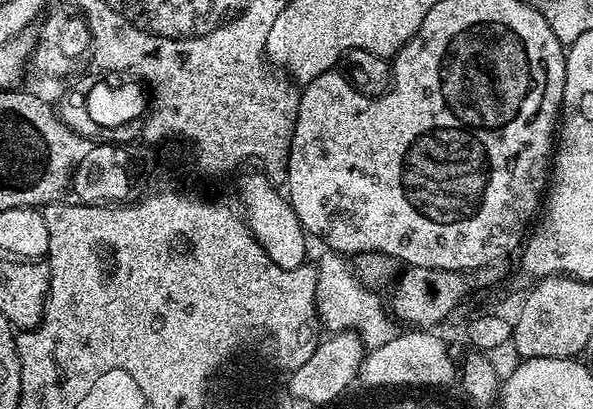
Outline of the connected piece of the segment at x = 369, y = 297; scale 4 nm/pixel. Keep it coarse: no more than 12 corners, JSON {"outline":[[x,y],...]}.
{"outline":[[323,250],[315,314],[374,350],[400,333],[377,292]]}

